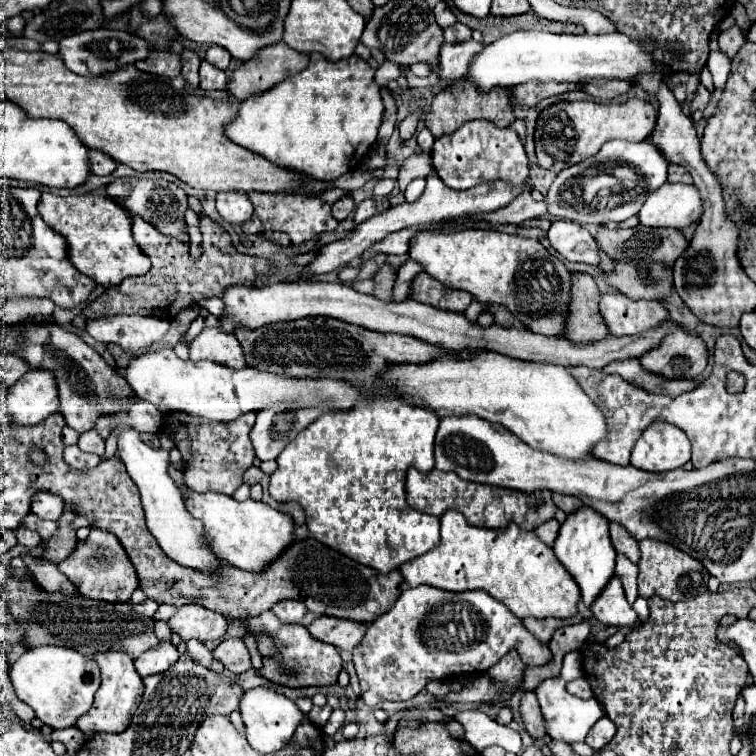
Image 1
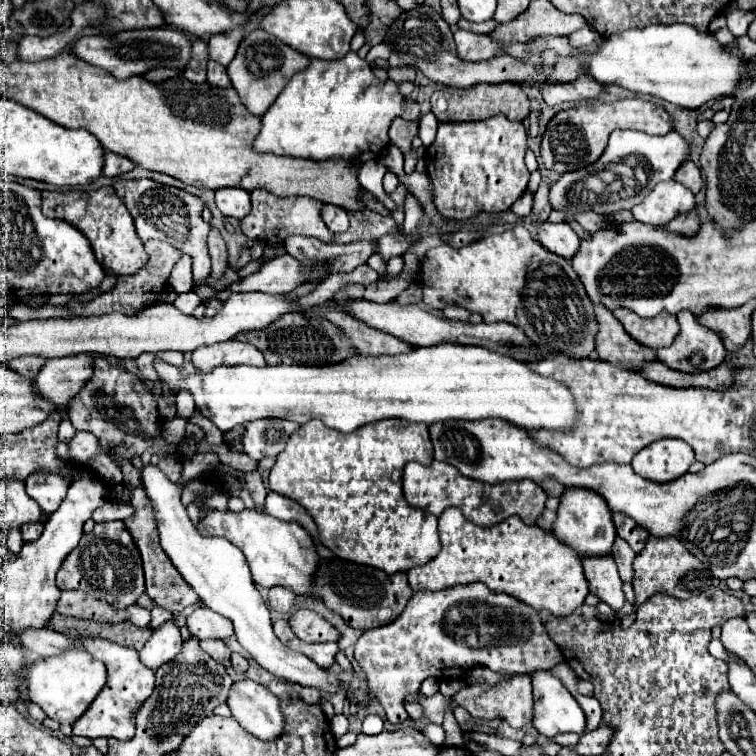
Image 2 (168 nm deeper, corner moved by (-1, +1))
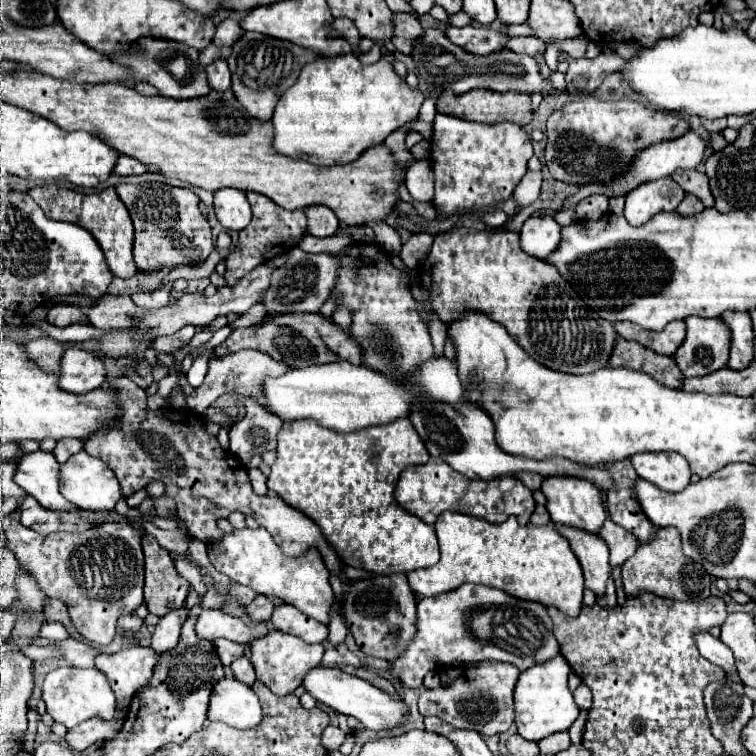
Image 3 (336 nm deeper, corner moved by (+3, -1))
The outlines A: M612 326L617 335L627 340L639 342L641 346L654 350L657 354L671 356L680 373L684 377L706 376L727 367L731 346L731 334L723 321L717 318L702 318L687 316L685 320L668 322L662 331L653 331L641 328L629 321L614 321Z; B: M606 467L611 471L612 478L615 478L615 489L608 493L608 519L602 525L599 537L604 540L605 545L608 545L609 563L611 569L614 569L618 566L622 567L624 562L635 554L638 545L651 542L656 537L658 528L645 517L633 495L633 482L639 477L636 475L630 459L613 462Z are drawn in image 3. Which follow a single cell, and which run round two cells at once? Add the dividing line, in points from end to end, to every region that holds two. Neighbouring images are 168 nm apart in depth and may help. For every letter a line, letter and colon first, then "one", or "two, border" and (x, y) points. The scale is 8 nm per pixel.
A: two, border (683, 320), (685, 326), (684, 339), (671, 357)
B: two, border (608, 519), (626, 529), (639, 544)

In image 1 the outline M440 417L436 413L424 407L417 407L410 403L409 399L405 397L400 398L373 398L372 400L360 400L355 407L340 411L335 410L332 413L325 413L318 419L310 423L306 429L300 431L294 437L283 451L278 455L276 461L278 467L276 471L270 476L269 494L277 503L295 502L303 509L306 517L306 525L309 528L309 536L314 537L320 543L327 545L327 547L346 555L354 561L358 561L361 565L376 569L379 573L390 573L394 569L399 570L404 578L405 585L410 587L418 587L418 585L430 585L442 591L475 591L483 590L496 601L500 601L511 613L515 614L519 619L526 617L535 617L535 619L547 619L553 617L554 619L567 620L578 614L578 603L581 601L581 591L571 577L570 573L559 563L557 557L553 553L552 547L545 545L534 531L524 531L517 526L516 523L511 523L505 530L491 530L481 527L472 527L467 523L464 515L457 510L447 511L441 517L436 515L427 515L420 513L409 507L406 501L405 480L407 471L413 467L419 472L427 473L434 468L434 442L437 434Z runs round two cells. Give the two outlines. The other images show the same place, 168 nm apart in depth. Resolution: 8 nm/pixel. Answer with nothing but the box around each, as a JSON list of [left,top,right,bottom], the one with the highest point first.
[[269,395,440,573],[399,510,581,620]]

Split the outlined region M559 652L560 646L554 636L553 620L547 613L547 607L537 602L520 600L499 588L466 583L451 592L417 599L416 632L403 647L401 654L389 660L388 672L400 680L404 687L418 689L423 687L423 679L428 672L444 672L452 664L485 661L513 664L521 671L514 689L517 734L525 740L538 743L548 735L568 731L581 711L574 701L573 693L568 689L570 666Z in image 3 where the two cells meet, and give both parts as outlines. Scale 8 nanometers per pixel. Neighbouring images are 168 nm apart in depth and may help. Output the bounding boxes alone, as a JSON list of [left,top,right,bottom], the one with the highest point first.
[[388,583,559,689],[514,655,581,742]]

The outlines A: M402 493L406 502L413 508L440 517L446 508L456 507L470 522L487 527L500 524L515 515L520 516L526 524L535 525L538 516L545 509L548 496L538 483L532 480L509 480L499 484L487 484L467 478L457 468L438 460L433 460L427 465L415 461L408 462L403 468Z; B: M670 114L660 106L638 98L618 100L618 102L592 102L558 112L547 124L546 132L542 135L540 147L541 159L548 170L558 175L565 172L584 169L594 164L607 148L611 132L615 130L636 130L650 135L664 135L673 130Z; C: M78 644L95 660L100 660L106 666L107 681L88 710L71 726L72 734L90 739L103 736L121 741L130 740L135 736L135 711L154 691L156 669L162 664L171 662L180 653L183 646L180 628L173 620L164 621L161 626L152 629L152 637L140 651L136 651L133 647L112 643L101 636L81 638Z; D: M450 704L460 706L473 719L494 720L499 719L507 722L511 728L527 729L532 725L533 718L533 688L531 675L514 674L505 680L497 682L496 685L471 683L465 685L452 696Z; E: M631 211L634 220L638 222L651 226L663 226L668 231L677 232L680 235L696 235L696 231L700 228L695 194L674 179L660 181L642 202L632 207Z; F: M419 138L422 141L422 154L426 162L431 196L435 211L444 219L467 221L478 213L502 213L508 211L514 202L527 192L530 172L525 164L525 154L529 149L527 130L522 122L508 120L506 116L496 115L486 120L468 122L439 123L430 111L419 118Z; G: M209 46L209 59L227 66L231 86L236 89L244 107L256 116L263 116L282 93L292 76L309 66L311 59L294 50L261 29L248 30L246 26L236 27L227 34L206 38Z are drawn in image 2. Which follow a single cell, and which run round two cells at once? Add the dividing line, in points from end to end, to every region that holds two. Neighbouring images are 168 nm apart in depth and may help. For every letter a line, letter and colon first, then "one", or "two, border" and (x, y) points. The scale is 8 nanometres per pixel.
A: one
B: one
C: two, border (139, 651), (139, 659), (154, 671)
D: one
E: two, border (695, 207), (687, 212), (679, 213), (665, 226)
F: two, border (439, 123), (435, 137), (423, 150)
G: two, border (248, 30), (237, 45), (235, 54), (227, 64), (227, 67)

